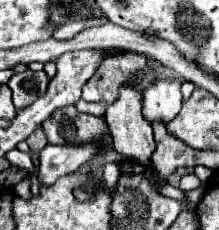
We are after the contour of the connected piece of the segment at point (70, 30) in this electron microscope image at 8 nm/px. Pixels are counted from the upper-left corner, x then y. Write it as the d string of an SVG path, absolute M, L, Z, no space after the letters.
M107 17L98 19L88 19L86 21L70 22L58 29L53 33L53 37L57 40L69 40L76 36L80 31L85 28L93 26L101 26L109 22Z

